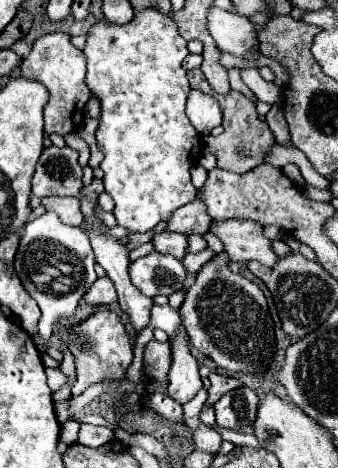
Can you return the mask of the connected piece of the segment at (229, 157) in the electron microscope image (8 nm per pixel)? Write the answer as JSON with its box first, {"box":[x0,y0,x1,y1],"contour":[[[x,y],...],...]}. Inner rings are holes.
{"box":[188,69,276,173],"contour":[[[200,69],[196,71],[188,71],[188,81],[190,81],[190,87],[192,89],[198,89],[198,91],[204,91],[208,95],[212,95],[220,107],[222,107],[222,113],[224,113],[224,133],[218,135],[218,137],[212,137],[208,135],[206,137],[206,151],[214,153],[216,159],[218,159],[218,167],[220,169],[226,169],[226,171],[232,171],[232,173],[246,173],[250,169],[254,169],[256,165],[260,165],[268,153],[268,149],[276,143],[274,141],[274,135],[268,127],[268,123],[260,123],[258,119],[258,113],[256,113],[256,101],[254,99],[248,99],[244,93],[240,91],[230,91],[226,95],[220,95],[212,91],[212,87],[206,83],[206,77],[202,75]]]}

